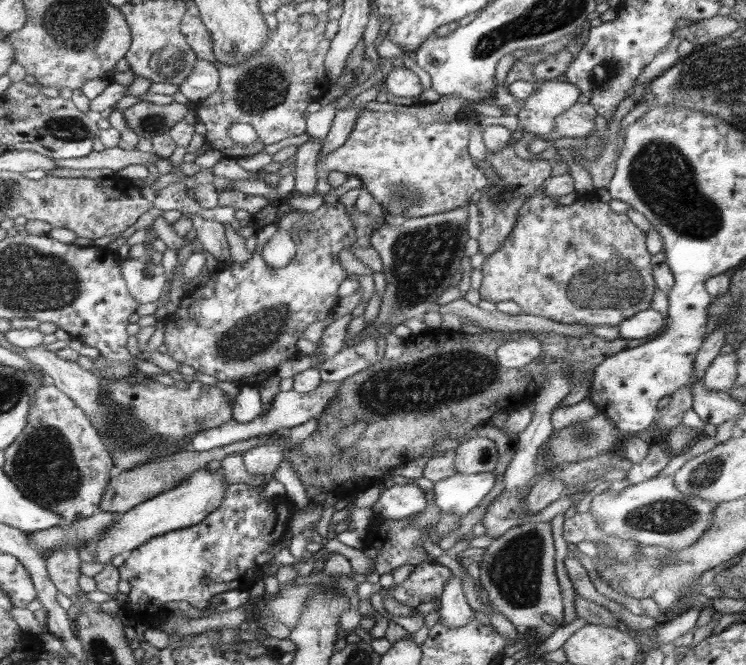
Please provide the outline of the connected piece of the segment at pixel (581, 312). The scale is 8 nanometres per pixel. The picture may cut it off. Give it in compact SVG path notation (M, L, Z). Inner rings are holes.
M543 190L531 194L527 204L519 210L519 218L516 221L514 232L503 242L502 248L490 254L482 264L481 272L483 280L479 288L482 300L488 302L512 301L520 304L522 313L550 318L554 322L564 322L566 325L590 325L599 326L616 326L622 324L627 318L634 316L636 313L644 310L652 310L652 302L656 302L656 290L660 290L659 284L655 279L654 258L651 251L648 250L648 233L638 228L626 214L614 212L610 205L600 200L576 200L571 205L562 205L557 202L551 195L546 194Z

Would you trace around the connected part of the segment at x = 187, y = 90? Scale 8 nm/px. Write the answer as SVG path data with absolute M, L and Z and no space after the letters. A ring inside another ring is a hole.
M207 58L198 59L188 73L184 82L180 83L179 90L192 103L210 96L219 85L219 72L216 65Z

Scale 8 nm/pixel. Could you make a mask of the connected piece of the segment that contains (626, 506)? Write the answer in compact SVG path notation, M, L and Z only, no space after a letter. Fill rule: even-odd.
M657 476L638 485L628 486L618 496L603 492L592 498L590 510L600 529L624 540L634 539L644 546L664 546L682 550L692 546L708 530L716 503L678 491L674 476Z

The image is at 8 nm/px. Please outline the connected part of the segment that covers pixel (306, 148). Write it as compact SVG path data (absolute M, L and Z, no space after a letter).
M308 140L297 148L294 195L314 195L317 185L317 157L323 140Z

